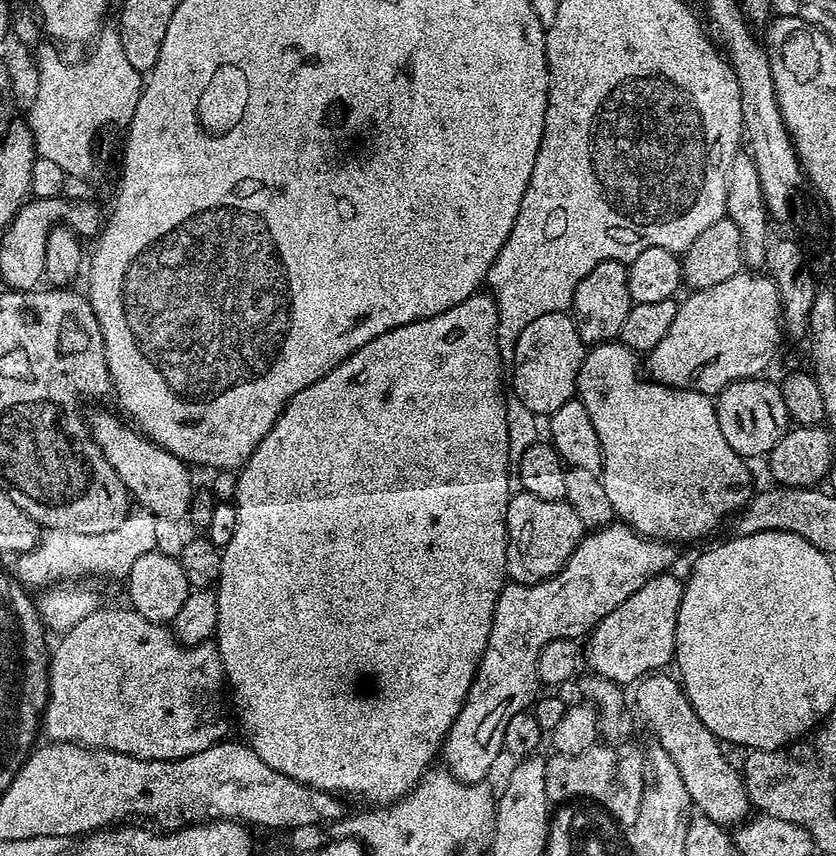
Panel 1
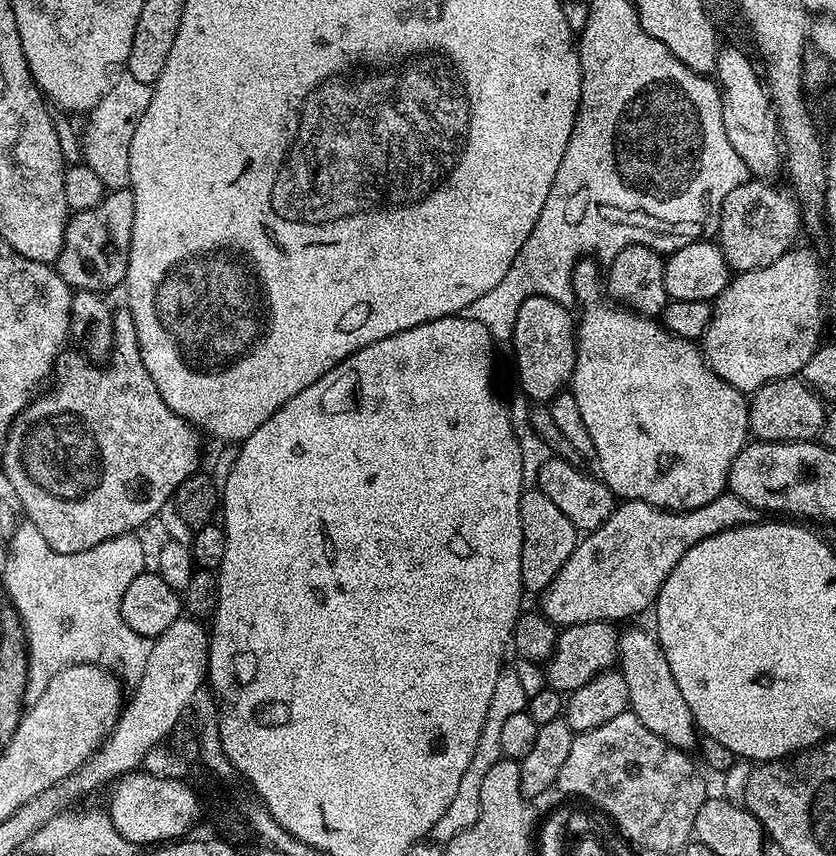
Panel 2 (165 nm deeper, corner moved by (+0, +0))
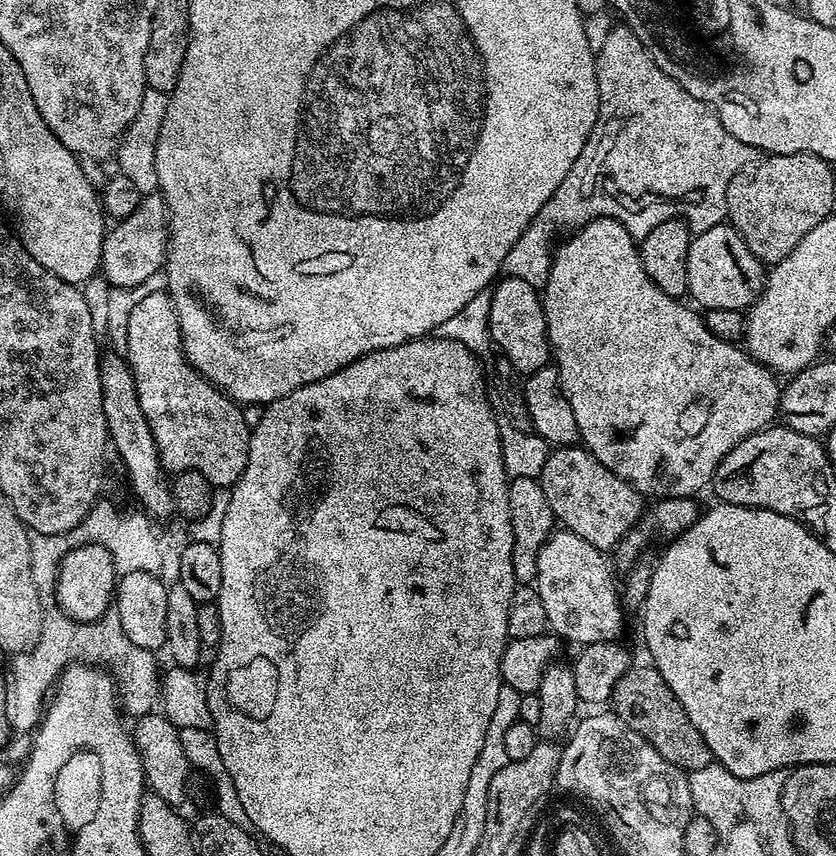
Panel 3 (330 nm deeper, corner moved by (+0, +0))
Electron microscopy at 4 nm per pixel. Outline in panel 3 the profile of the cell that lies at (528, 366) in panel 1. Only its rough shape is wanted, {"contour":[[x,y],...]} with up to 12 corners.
{"contour":[[495,281],[488,329],[520,374],[549,363],[538,289]]}

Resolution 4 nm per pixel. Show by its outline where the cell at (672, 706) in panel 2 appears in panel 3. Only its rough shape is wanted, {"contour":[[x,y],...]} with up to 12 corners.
{"contour":[[553,531],[534,587],[576,646],[621,639],[607,555]]}

